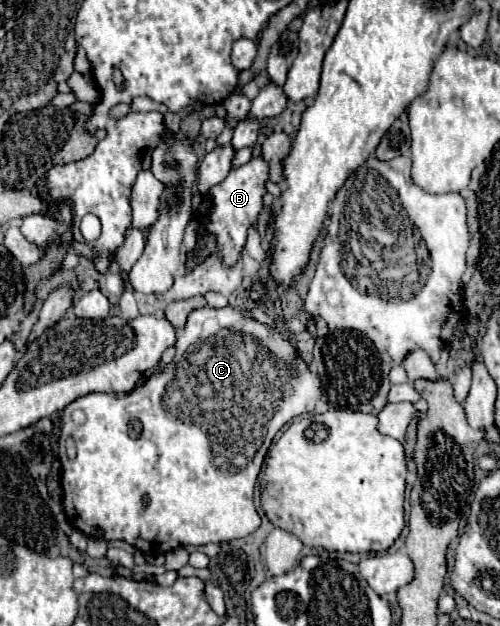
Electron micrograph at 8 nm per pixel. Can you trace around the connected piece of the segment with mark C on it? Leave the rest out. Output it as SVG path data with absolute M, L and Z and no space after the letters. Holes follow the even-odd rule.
M209 306L193 310L187 318L187 324L179 332L177 354L175 354L173 362L167 364L159 374L155 372L141 386L136 386L130 393L121 394L121 396L117 396L117 394L87 394L87 396L81 396L61 412L65 424L63 424L63 430L59 434L59 458L61 458L61 466L63 466L61 486L63 486L65 514L87 536L101 538L101 540L123 540L144 554L159 554L159 552L151 552L155 546L161 548L161 554L164 554L173 550L173 548L189 546L189 544L191 546L203 546L203 544L209 544L209 542L219 544L219 542L229 542L233 538L245 538L261 526L261 518L259 518L259 514L255 510L255 504L253 504L253 490L255 490L257 474L263 466L263 460L265 460L265 454L271 446L273 436L293 416L311 412L315 408L315 402L319 400L319 396L321 396L319 376L311 374L309 366L301 360L301 356L297 356L297 350L279 332L271 330L265 324L255 322L251 316L247 316L245 312L239 312L231 306L219 308L219 310L209 308ZM75 410L85 412L85 416L87 416L85 424L77 426L73 422L71 414ZM67 438L75 440L75 446L77 446L77 458L75 460L69 460L67 454L65 454L65 440Z

